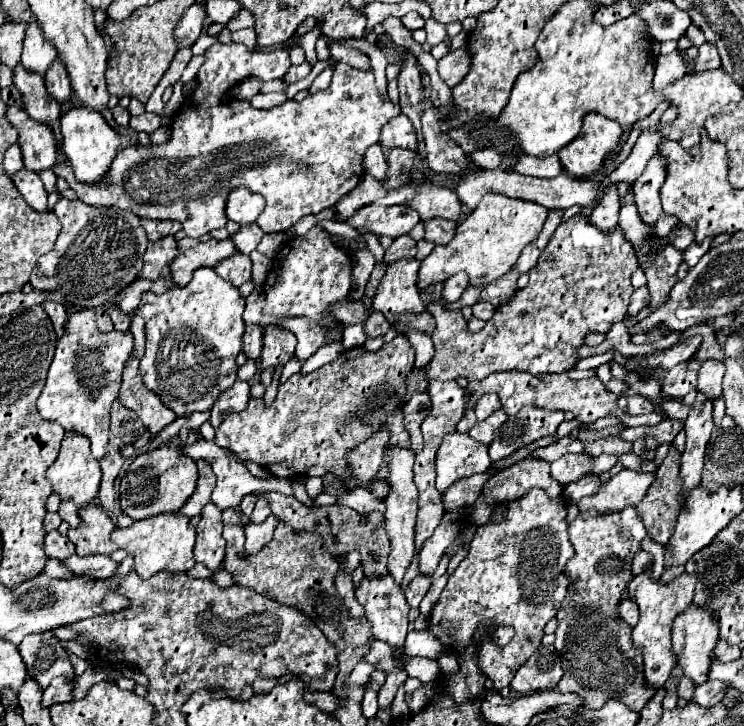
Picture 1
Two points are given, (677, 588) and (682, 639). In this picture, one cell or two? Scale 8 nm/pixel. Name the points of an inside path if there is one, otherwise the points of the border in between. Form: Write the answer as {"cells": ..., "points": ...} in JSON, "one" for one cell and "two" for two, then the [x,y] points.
{"cells":"two","points":[[678,665],[677,657],[675,656],[675,653],[672,649],[672,629],[676,617],[680,613],[683,613],[684,609],[687,609],[692,603]]}

